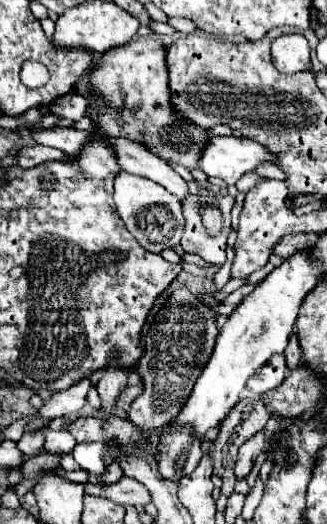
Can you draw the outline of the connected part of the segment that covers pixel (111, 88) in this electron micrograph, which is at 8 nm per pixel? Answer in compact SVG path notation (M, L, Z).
M154 36L134 38L98 56L96 70L90 78L92 102L88 112L96 124L96 132L106 138L126 138L146 146L152 154L168 164L180 164L198 170L198 162L208 144L208 132L190 124L176 114L168 86L166 46Z

